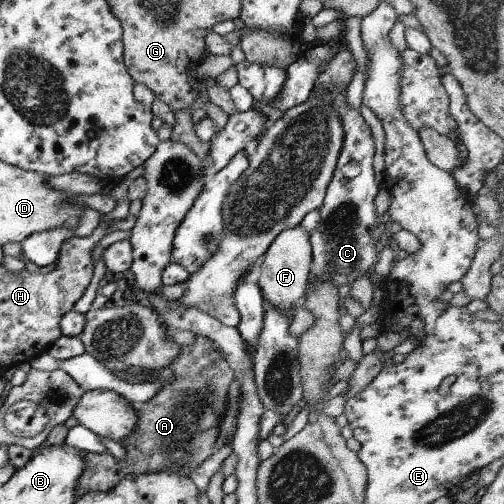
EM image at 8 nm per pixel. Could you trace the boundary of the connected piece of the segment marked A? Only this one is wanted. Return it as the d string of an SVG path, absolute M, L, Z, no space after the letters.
M195 335L193 344L181 345L169 368L173 376L169 381L162 381L160 392L144 402L145 408L137 413L139 418L133 432L123 440L126 458L116 462L109 451L103 454L83 453L81 458L85 460L85 468L77 478L73 490L75 498L85 492L105 492L127 474L139 476L151 472L171 472L187 476L219 447L217 430L225 414L227 390L234 379L222 353L210 339Z

